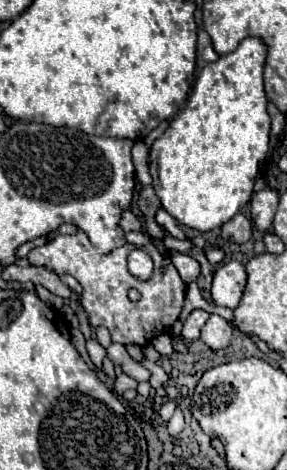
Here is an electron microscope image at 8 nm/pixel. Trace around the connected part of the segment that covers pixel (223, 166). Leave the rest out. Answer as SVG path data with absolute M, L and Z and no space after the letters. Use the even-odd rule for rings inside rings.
M248 36L234 52L204 64L186 106L152 144L152 188L164 210L184 226L202 232L220 228L252 198L256 174L268 154L270 134L262 84L266 54L262 38Z

